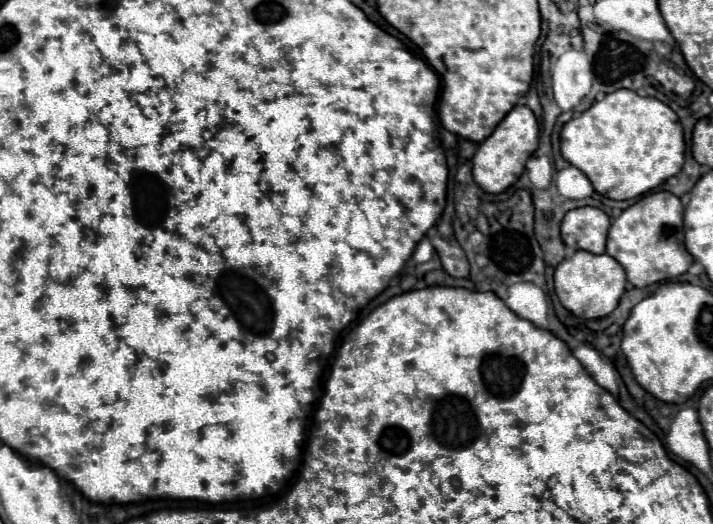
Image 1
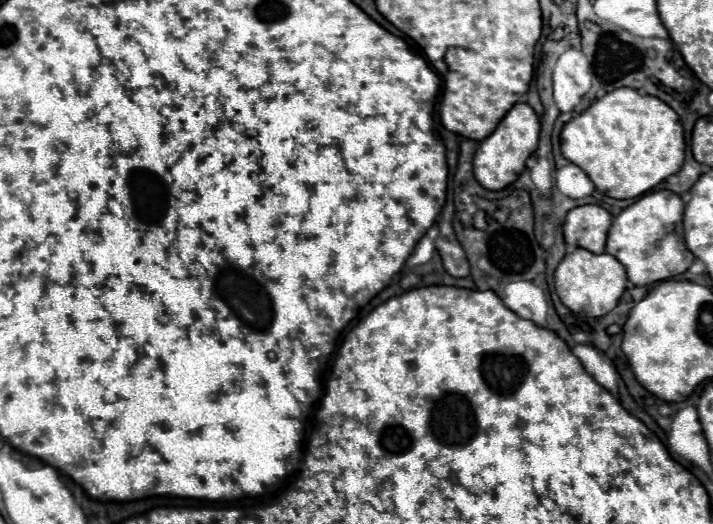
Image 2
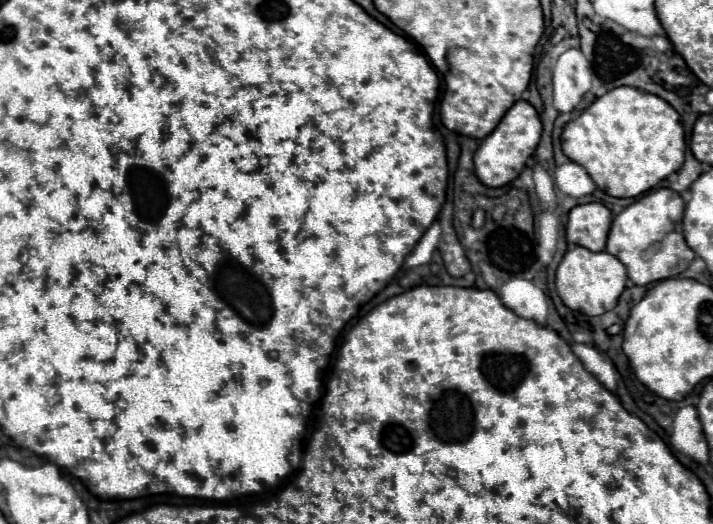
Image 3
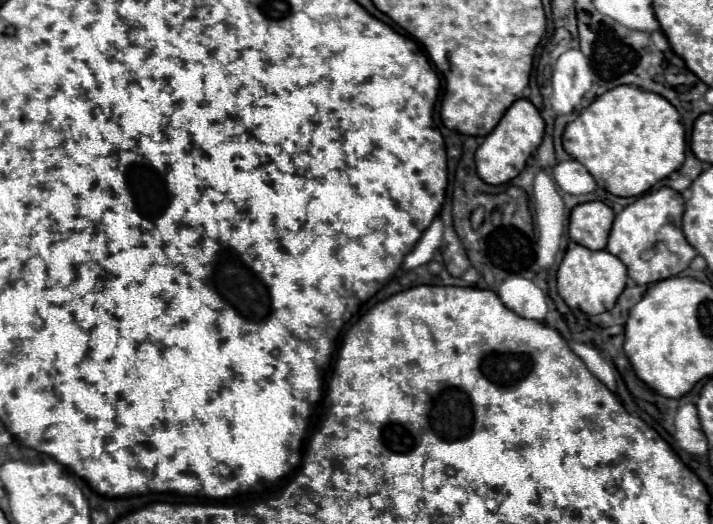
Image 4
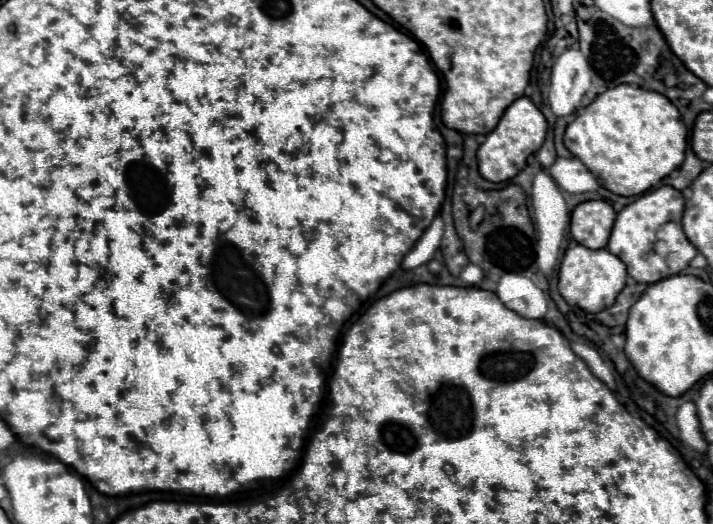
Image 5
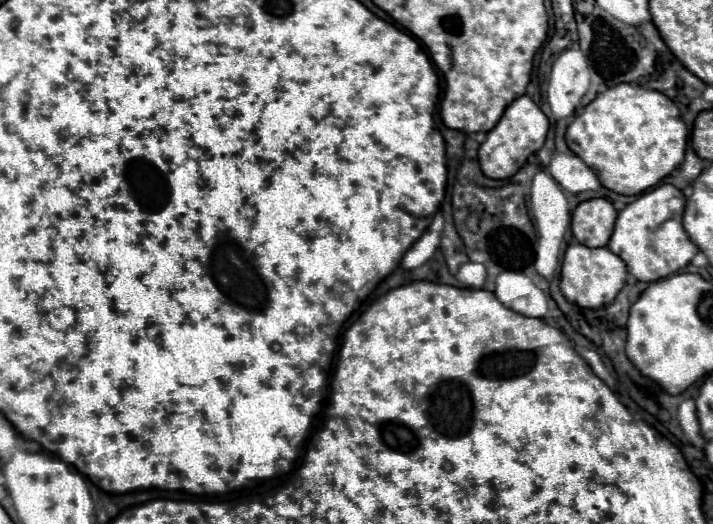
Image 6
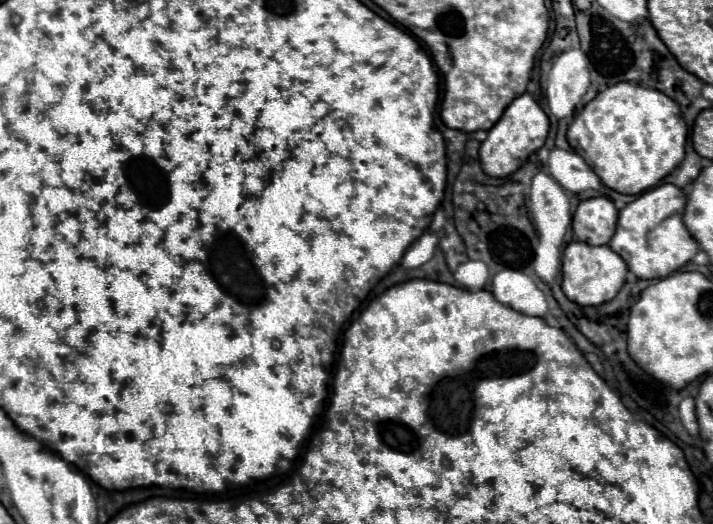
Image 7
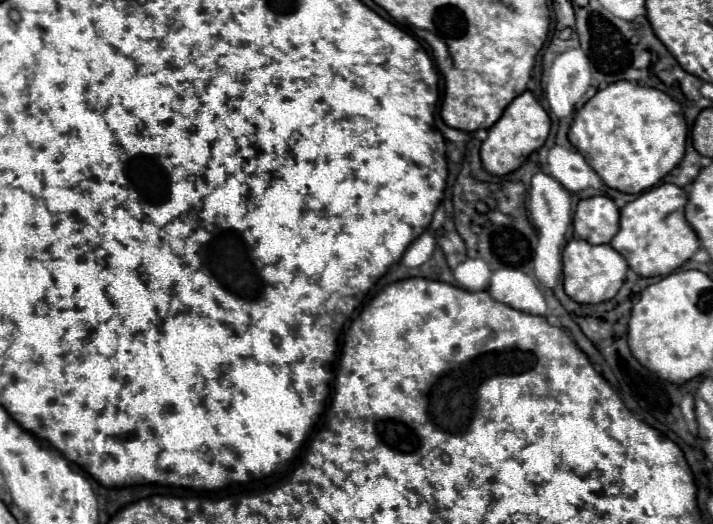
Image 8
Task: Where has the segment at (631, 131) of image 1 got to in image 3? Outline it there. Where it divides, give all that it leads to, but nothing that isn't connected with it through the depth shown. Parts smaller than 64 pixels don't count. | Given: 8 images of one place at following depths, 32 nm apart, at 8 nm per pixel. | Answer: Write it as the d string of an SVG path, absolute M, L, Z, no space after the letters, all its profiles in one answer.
M620 86L594 100L562 132L562 150L588 170L600 190L616 198L636 198L684 164L684 128L678 112L660 96Z

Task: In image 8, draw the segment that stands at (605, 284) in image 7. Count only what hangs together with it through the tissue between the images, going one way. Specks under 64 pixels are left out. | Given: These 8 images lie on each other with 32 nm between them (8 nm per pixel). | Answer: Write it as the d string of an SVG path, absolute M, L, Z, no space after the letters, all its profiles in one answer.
M572 238L566 244L562 252L562 264L564 264L564 290L572 300L580 304L598 304L614 298L620 286L624 284L628 272L624 256L620 256L610 244L594 246L580 238Z

